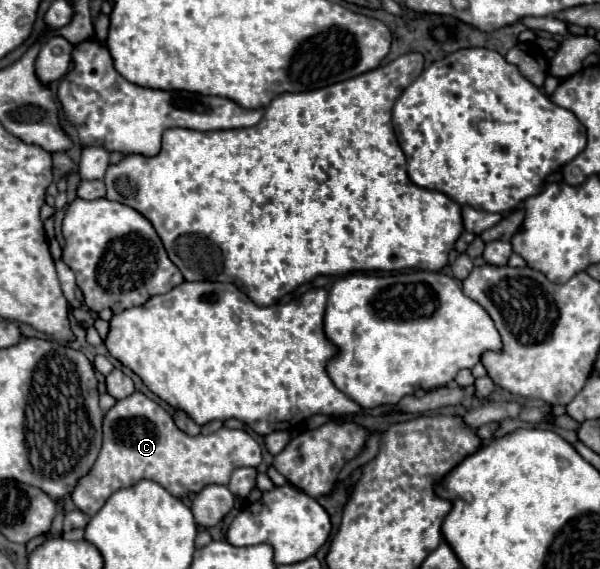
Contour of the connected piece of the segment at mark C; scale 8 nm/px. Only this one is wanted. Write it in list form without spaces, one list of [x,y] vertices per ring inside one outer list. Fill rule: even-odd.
[[[134,392],[126,400],[118,400],[114,408],[110,408],[104,416],[104,444],[100,450],[100,456],[94,464],[94,468],[78,480],[78,486],[72,492],[74,504],[88,516],[94,516],[110,498],[120,488],[130,488],[140,480],[154,480],[162,484],[172,496],[176,498],[186,498],[190,492],[200,492],[208,484],[228,484],[230,474],[234,468],[240,466],[258,466],[262,462],[262,450],[260,444],[246,432],[246,430],[230,430],[230,428],[220,428],[216,434],[204,436],[188,436],[182,432],[170,412],[166,412],[160,404],[154,400],[146,398],[142,392]]]

